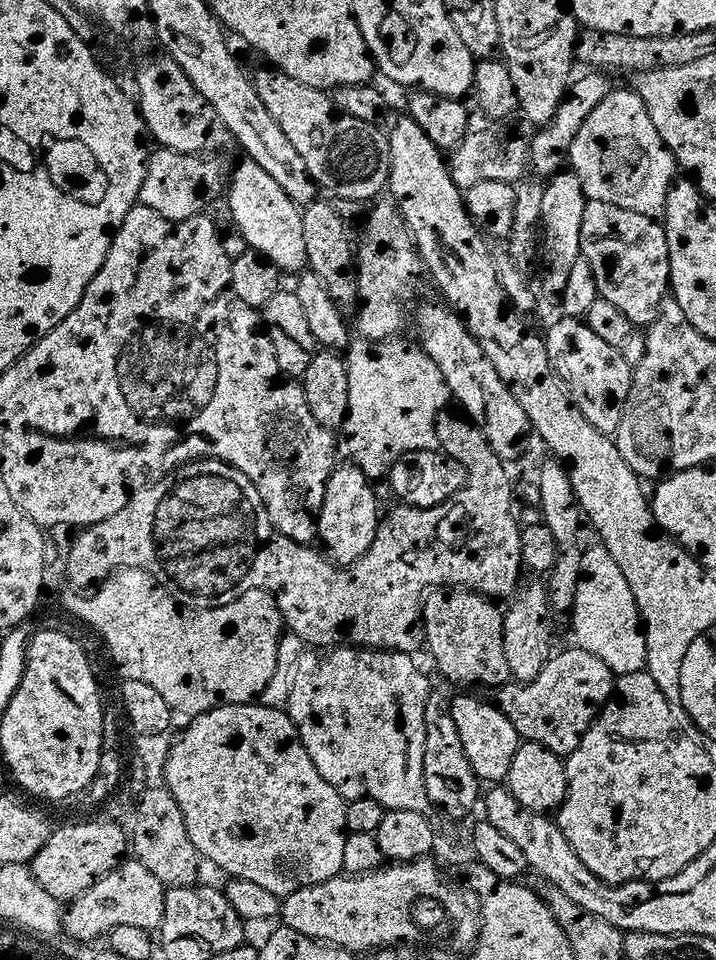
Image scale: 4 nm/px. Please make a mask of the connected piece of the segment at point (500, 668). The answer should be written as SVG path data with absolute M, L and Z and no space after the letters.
M441 586L429 591L423 597L424 644L436 663L436 668L452 684L481 684L484 688L499 690L509 683L510 666L506 666L506 654L502 651L502 634L504 633L504 612L496 609L491 599L466 588Z

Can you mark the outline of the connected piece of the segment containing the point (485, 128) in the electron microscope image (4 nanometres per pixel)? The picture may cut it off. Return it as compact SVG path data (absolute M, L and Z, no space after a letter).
M479 110L469 111L466 134L460 145L451 149L447 157L450 174L460 189L469 188L478 182L512 184L525 175L524 167L527 169L530 164L528 140L515 136L506 125L499 120L492 120Z

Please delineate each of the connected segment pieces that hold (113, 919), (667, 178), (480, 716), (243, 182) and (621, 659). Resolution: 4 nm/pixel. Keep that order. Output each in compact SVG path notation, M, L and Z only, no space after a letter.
M134 858L125 859L114 870L110 870L90 890L86 890L77 900L71 901L62 912L63 935L73 936L76 942L96 942L101 939L114 926L138 926L149 930L159 929L162 922L162 910L164 909L164 893L166 886L146 870Z
M624 88L618 92L616 90L609 91L608 96L602 102L598 102L598 106L594 106L594 110L590 110L590 115L586 118L586 122L582 122L582 126L578 126L578 134L574 134L574 142L570 142L567 163L570 165L571 171L575 172L578 182L582 182L582 190L587 199L597 200L598 202L611 202L614 206L622 206L622 210L634 210L634 214L646 214L653 218L663 217L664 207L666 206L666 194L670 190L673 180L677 179L678 176L676 159L672 157L672 151L662 142L658 130L654 130L654 122L650 122L650 114L646 110L646 102L642 102L642 98L635 90L628 89L627 92Z
M452 696L450 700L450 714L454 718L454 727L458 729L458 738L462 741L462 750L466 750L466 758L474 770L476 779L481 782L504 782L507 781L510 762L514 762L514 754L522 742L518 730L510 723L510 718L502 714L495 703L479 700L476 696Z
M247 158L241 159L237 166L226 180L226 197L228 196L228 208L232 211L232 220L236 223L235 231L245 239L247 247L251 251L258 252L267 258L274 267L280 269L281 273L299 274L305 271L308 259L306 258L306 241L302 239L302 208L286 196L286 190L258 166L258 162Z
M601 544L581 553L580 580L570 613L575 645L610 666L615 675L641 671L645 661L645 638L637 603L618 564Z

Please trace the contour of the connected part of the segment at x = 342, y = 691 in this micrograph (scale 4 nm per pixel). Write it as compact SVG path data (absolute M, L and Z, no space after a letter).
M333 646L321 652L305 650L296 662L286 709L288 717L298 730L302 746L306 746L306 754L310 754L310 762L318 766L318 774L338 790L345 802L374 798L385 810L429 811L422 754L426 742L424 707L430 685L423 670L408 655L407 651Z

